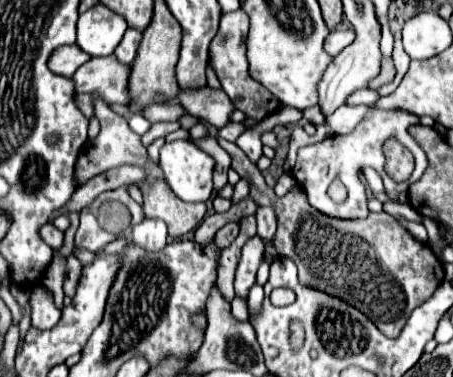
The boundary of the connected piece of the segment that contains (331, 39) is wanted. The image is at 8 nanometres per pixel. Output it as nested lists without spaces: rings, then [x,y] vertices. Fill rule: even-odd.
[[[333,30],[329,36],[327,36],[327,42],[323,44],[323,48],[331,54],[331,56],[337,56],[345,46],[349,46],[355,38],[355,32],[353,30]]]

